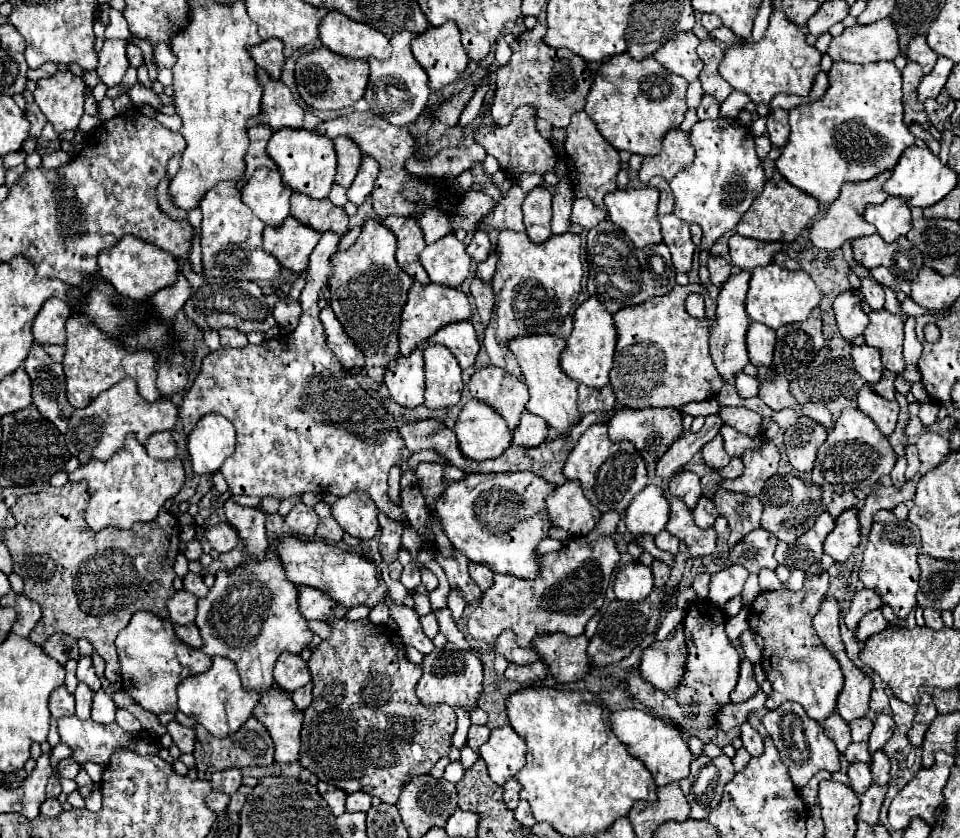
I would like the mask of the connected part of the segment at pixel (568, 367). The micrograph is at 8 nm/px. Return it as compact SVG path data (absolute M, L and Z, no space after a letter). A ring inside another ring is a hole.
M585 300L573 314L573 332L567 338L567 346L561 352L559 364L571 380L585 384L589 388L603 388L609 384L609 370L613 366L617 330L613 326L613 316L601 306L599 300Z

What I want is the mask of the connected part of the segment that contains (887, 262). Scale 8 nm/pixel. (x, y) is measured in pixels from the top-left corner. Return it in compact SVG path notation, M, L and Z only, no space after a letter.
M879 234L855 238L851 242L853 258L863 264L865 268L877 268L885 266L893 272L893 276L899 276L903 280L913 280L923 266L921 252L903 236L891 244L883 242Z

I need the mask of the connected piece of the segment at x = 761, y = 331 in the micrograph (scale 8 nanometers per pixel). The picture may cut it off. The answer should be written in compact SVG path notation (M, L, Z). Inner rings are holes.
M753 322L747 332L747 350L751 364L771 368L773 348L775 348L775 332L759 322Z

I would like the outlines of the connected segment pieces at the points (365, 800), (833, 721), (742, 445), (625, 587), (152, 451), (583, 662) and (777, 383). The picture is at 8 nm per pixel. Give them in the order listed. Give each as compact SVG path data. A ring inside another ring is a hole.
M355 792L347 796L347 810L349 812L367 812L371 808L371 796L365 792Z
M835 712L835 714L831 714L831 716L823 722L823 728L825 728L825 734L835 742L837 750L839 750L839 752L845 752L845 748L851 744L851 734L849 734L847 722Z
M725 424L725 426L721 428L721 436L723 436L723 440L725 440L725 452L727 452L731 458L743 456L743 454L749 452L749 450L759 450L761 444L763 444L763 438L761 438L761 436L751 438L751 436L747 436L747 434L741 434L739 430L735 430L735 428L729 426L729 424Z
M627 564L615 574L615 594L625 602L641 602L653 590L653 574L649 566Z
M169 430L155 432L145 442L145 450L155 460L169 460L169 458L175 458L177 456L177 446L175 446L175 440L173 440L173 436L171 436Z
M541 634L531 640L531 648L549 668L555 682L577 682L589 672L587 636L569 638L565 634Z
M777 376L773 382L767 380L761 384L761 390L759 390L759 398L771 406L773 410L783 410L783 408L793 408L793 410L801 410L801 406L795 402L793 394L789 392L789 382L783 378L783 376Z

